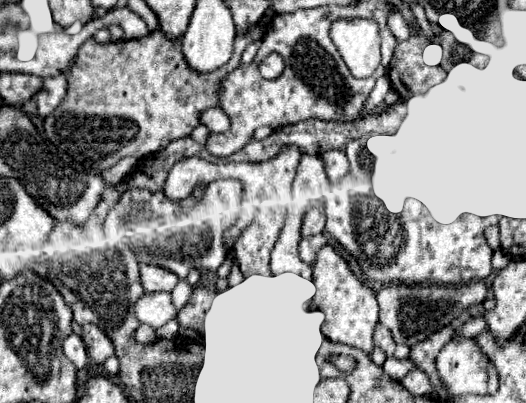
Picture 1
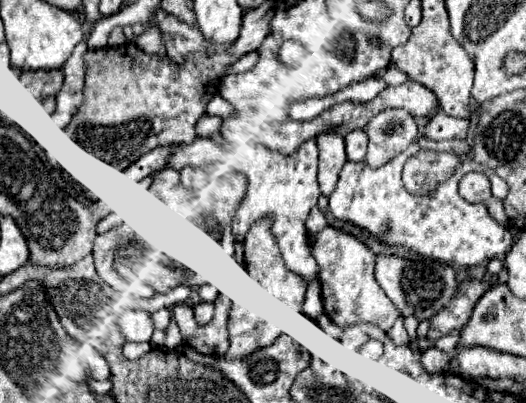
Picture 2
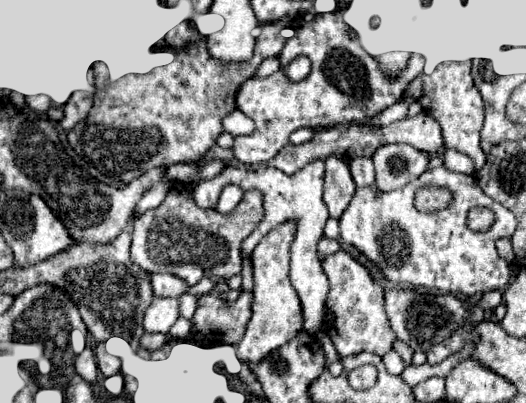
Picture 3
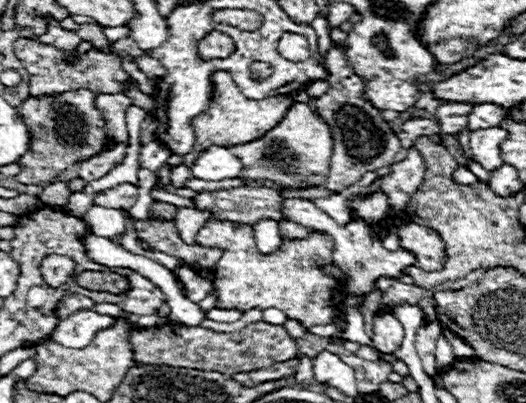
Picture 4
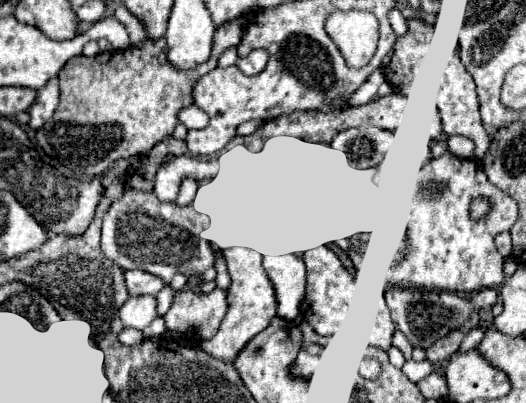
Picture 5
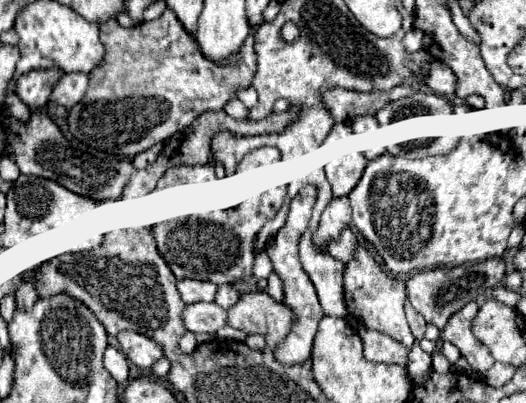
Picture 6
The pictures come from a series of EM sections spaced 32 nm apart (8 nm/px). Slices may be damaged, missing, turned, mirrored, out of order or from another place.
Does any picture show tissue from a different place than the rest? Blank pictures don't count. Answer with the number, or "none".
4

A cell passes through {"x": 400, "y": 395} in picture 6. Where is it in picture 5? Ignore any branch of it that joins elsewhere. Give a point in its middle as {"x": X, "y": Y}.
{"x": 265, "y": 363}

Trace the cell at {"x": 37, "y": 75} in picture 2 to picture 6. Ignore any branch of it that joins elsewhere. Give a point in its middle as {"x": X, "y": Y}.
{"x": 35, "y": 89}

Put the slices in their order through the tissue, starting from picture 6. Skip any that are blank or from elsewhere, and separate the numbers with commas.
6, 1, 5, 3, 2

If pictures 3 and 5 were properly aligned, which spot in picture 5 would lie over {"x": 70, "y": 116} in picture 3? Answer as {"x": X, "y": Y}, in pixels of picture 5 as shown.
{"x": 38, "y": 117}

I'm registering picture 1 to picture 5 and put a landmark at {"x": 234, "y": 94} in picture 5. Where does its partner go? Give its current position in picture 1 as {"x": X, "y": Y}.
{"x": 254, "y": 96}

